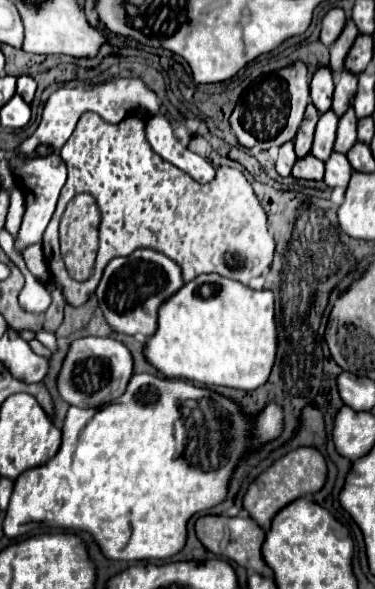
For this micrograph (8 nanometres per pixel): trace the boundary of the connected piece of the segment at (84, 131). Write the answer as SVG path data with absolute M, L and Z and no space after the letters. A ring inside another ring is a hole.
M86 112L74 134L70 136L68 144L62 148L62 158L68 166L68 182L66 188L62 188L58 208L44 232L44 258L48 264L48 270L52 276L60 280L64 286L64 298L72 306L80 306L88 302L88 298L94 294L94 288L98 286L98 280L102 278L102 268L112 258L118 256L130 256L130 252L138 248L154 248L158 252L164 252L168 258L176 260L182 266L184 280L194 280L194 276L200 274L220 274L232 280L238 280L242 284L248 284L254 278L254 268L256 276L260 276L266 268L270 268L272 258L274 258L274 236L268 232L266 226L266 214L250 186L250 182L244 178L242 172L222 166L216 170L216 180L210 184L198 184L192 180L186 172L180 168L172 166L170 162L162 160L158 154L152 152L146 136L144 136L144 120L138 118L126 118L120 124L108 124L98 114ZM76 194L96 194L100 214L102 214L102 226L100 226L100 248L98 248L98 258L96 258L96 268L94 276L86 282L76 282L74 278L68 276L62 256L60 256L60 242L58 242L58 224L60 216L66 208L66 204L76 196Z

